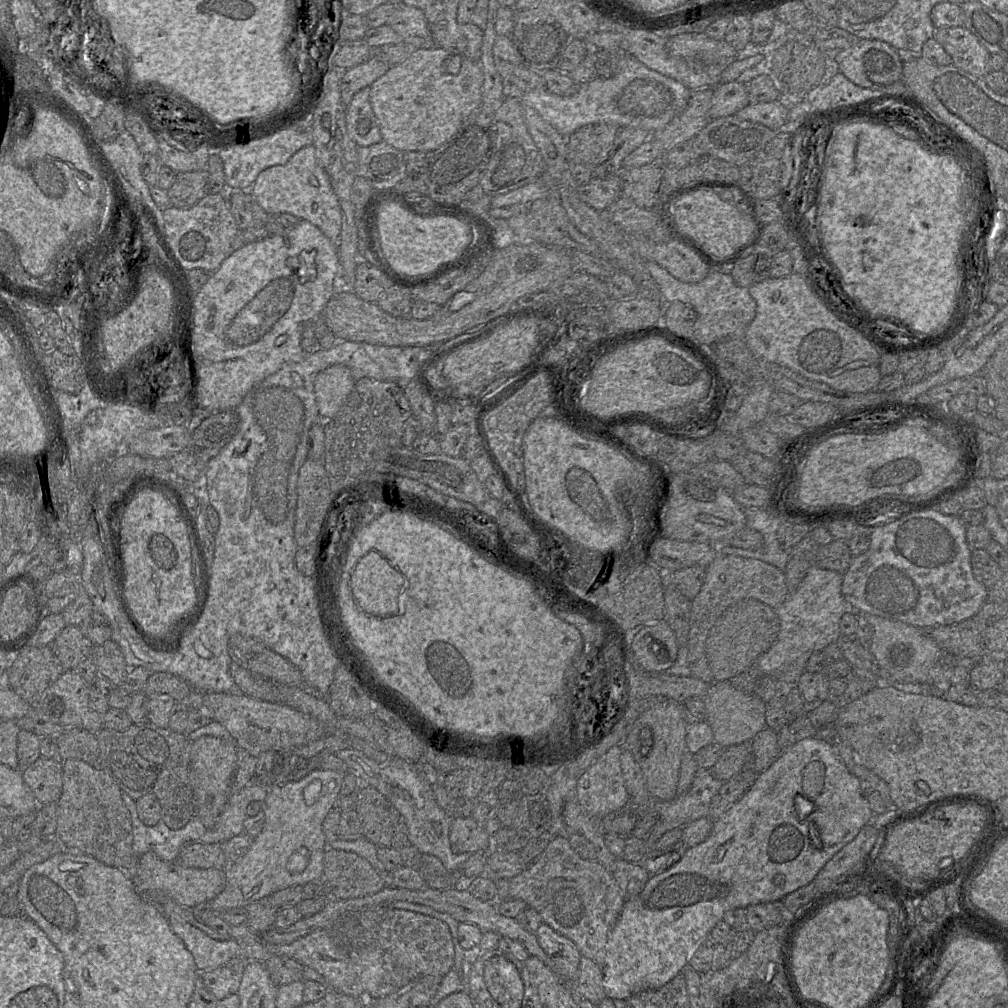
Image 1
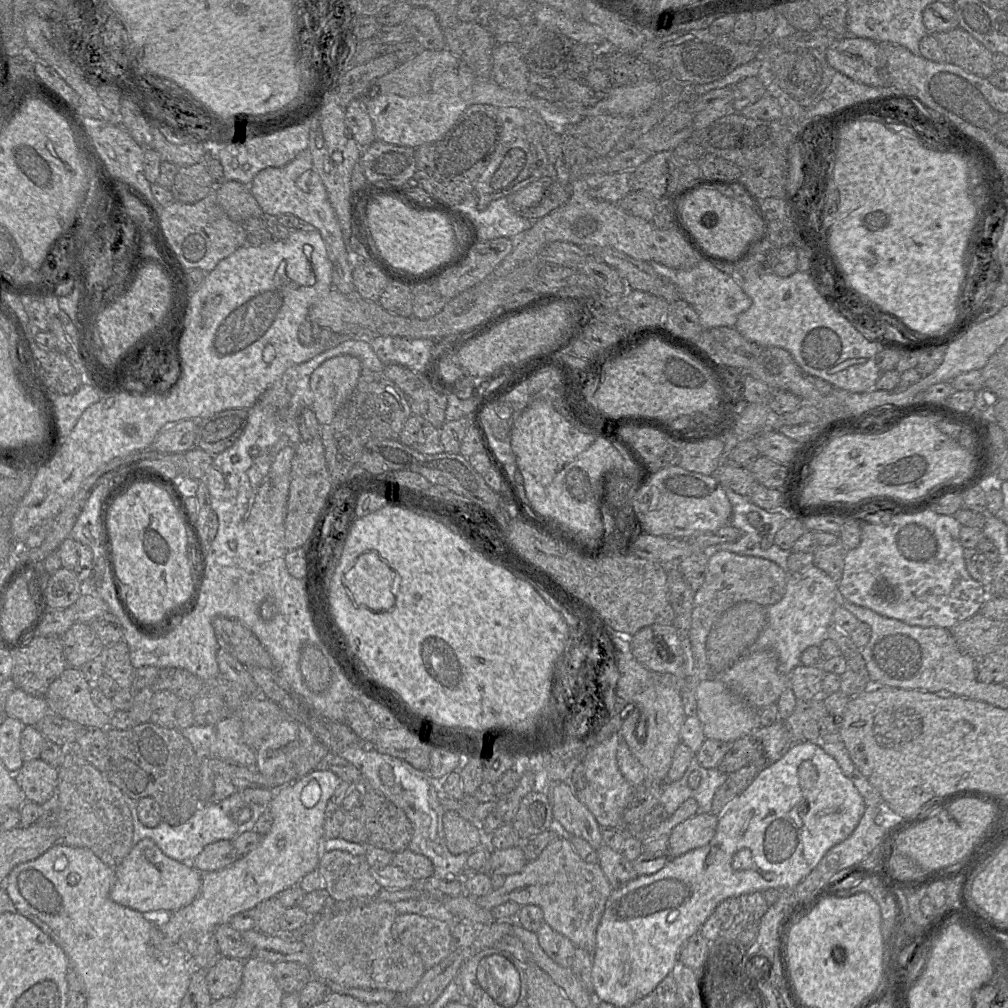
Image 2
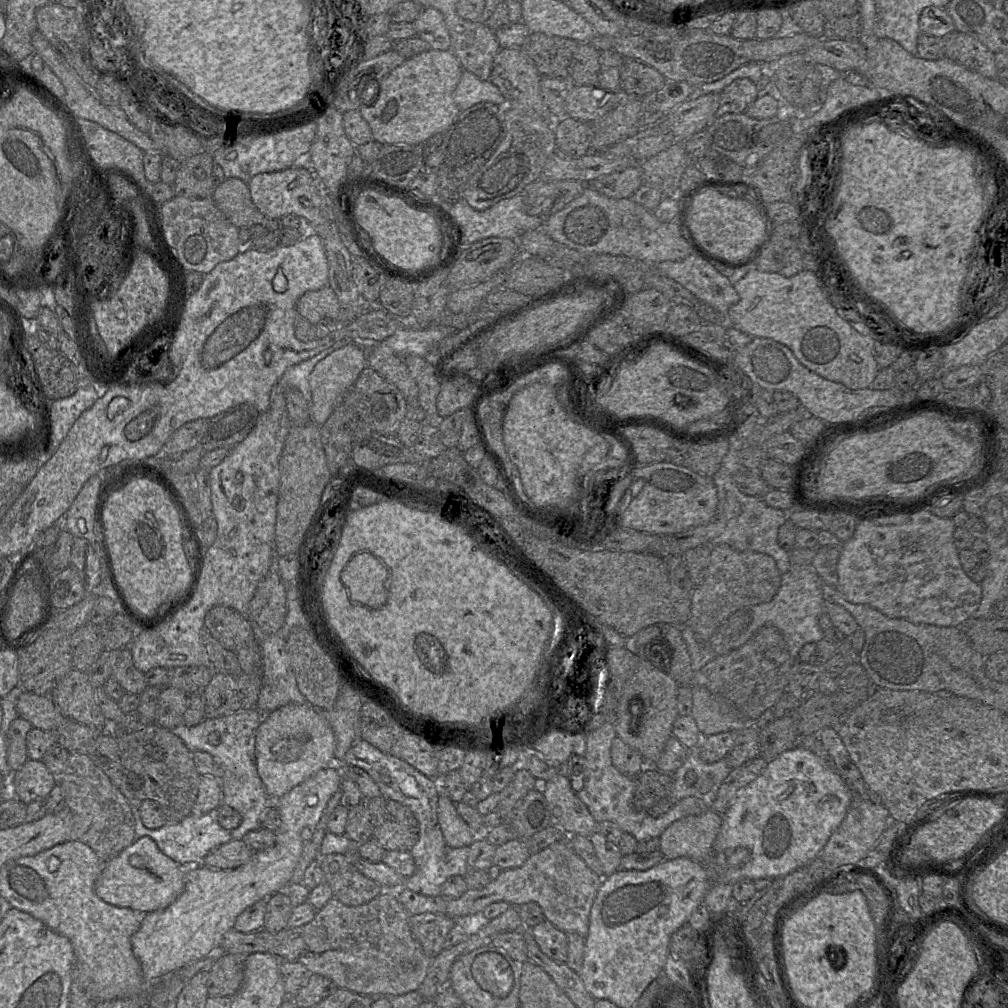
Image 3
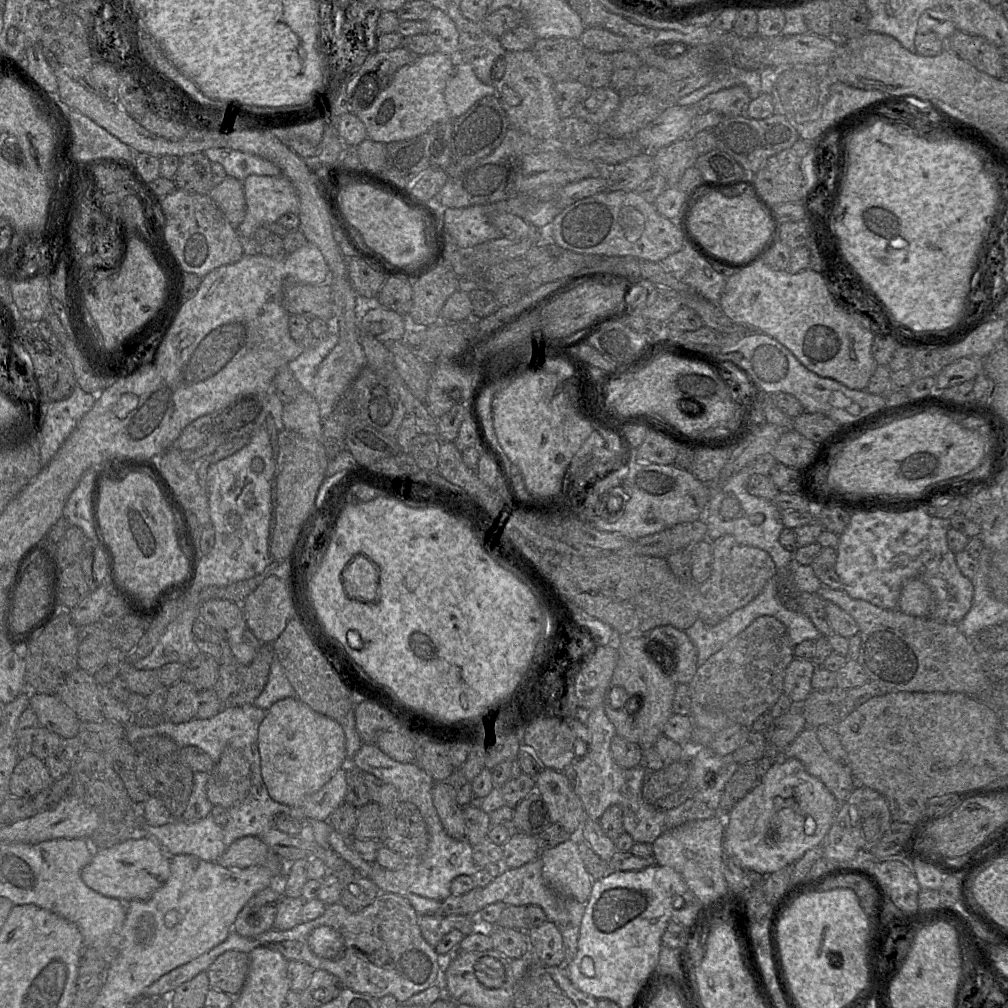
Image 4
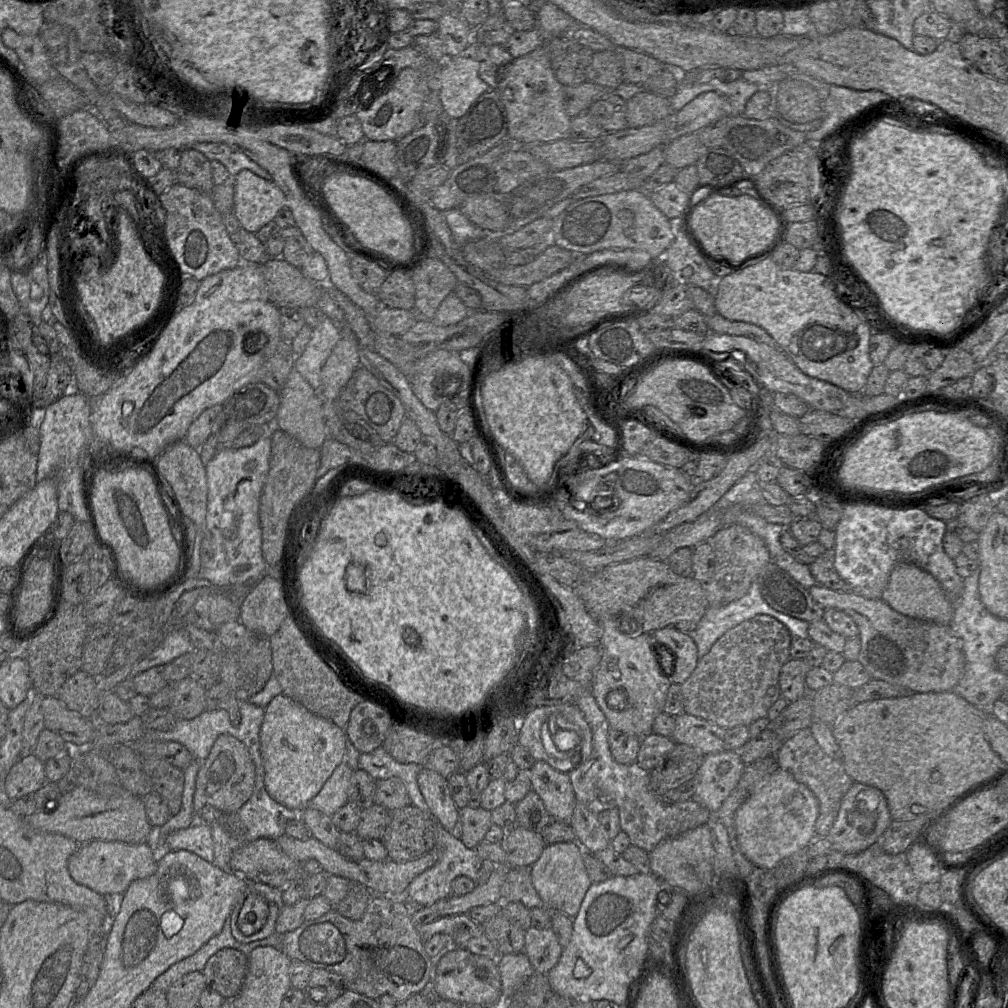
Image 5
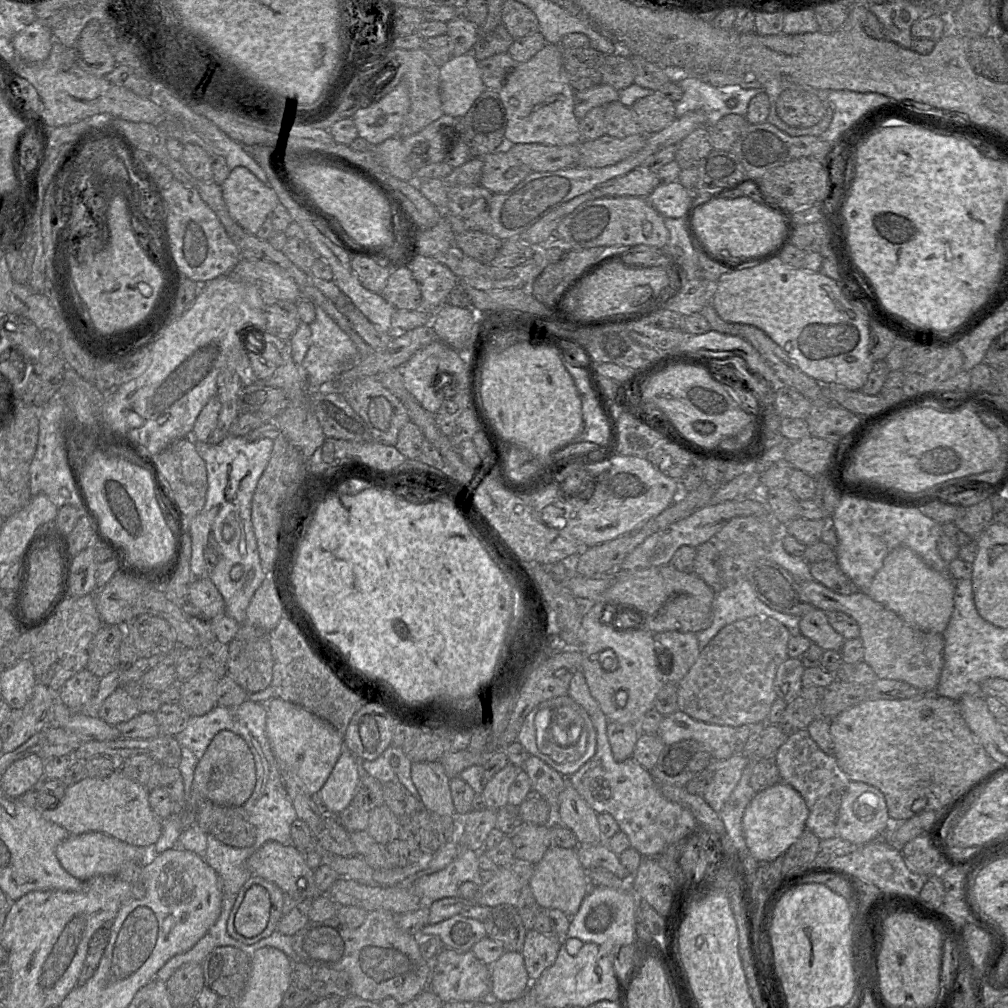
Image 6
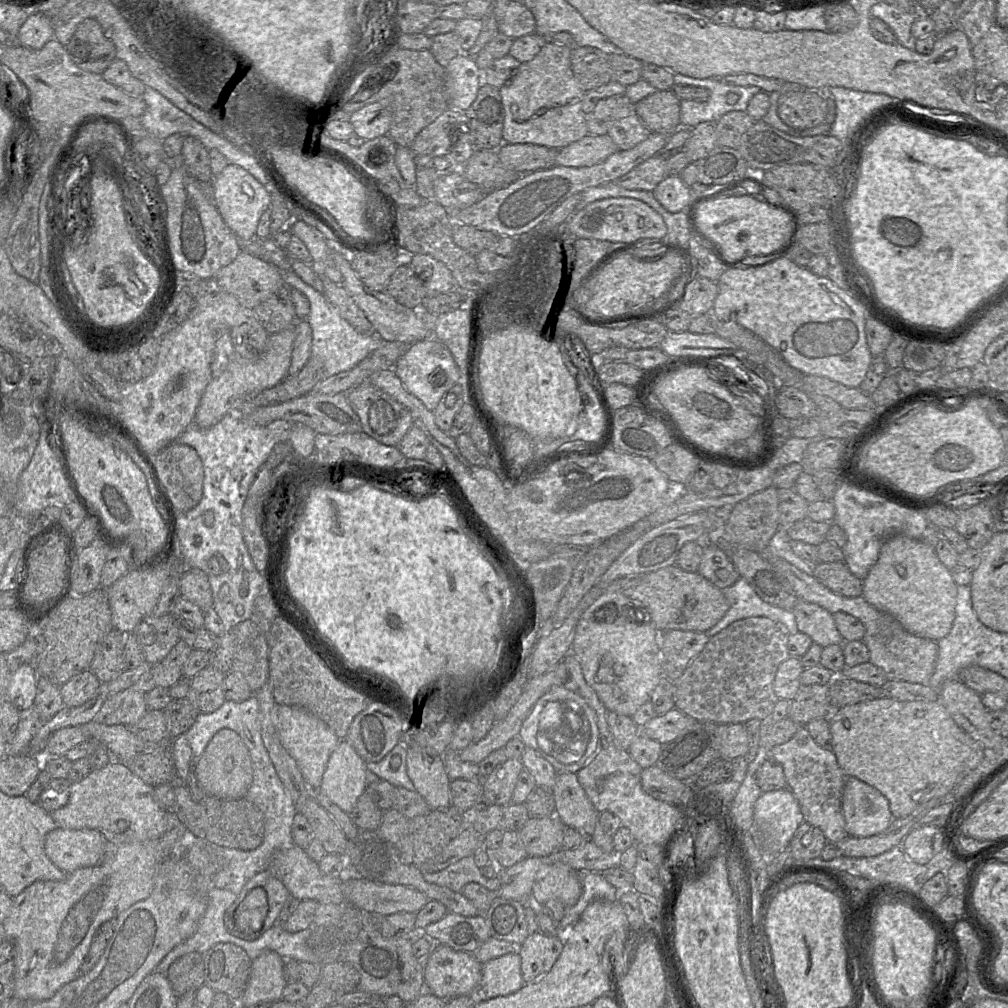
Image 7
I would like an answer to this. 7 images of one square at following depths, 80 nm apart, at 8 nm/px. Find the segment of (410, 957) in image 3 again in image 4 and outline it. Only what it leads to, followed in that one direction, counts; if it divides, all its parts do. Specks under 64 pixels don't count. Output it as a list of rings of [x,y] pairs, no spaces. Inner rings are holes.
[[[380,893],[372,904],[359,912],[352,913],[338,902],[326,906],[325,912],[312,921],[299,923],[285,931],[270,929],[253,939],[258,942],[258,947],[277,951],[287,961],[304,962],[314,970],[325,970],[335,975],[344,988],[368,994],[375,999],[392,995],[402,1004],[442,979],[443,958],[423,938],[418,916],[403,895]]]

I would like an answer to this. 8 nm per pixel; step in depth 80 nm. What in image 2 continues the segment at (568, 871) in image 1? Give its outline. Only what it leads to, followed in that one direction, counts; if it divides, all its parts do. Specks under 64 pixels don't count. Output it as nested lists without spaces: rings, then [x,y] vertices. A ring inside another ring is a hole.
[[[557,828],[557,837],[536,859],[528,861],[520,872],[506,876],[501,888],[473,898],[478,906],[486,910],[509,901],[521,906],[537,905],[542,909],[544,921],[553,930],[592,954],[596,946],[596,930],[613,888],[599,863],[583,861],[569,839],[570,835]]]

